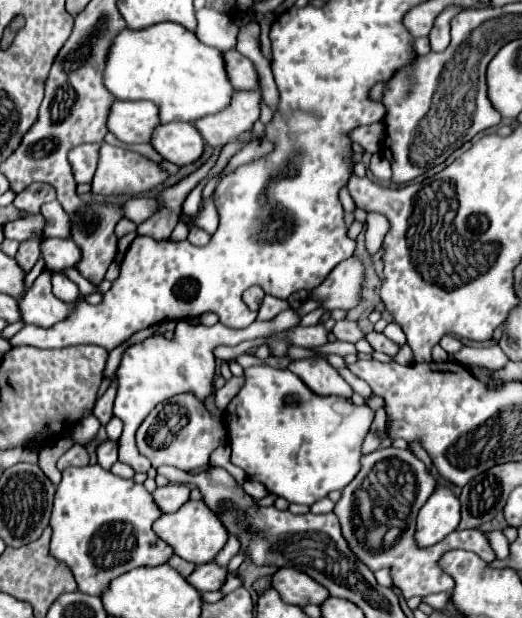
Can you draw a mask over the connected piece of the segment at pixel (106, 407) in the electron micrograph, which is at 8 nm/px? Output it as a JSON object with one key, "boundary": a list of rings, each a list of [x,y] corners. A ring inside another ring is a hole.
{"boundary":[[[113,379],[111,385],[107,387],[107,391],[101,395],[101,399],[95,403],[93,407],[93,415],[101,421],[101,425],[107,425],[107,421],[113,415],[113,401],[117,397],[117,381]]]}

